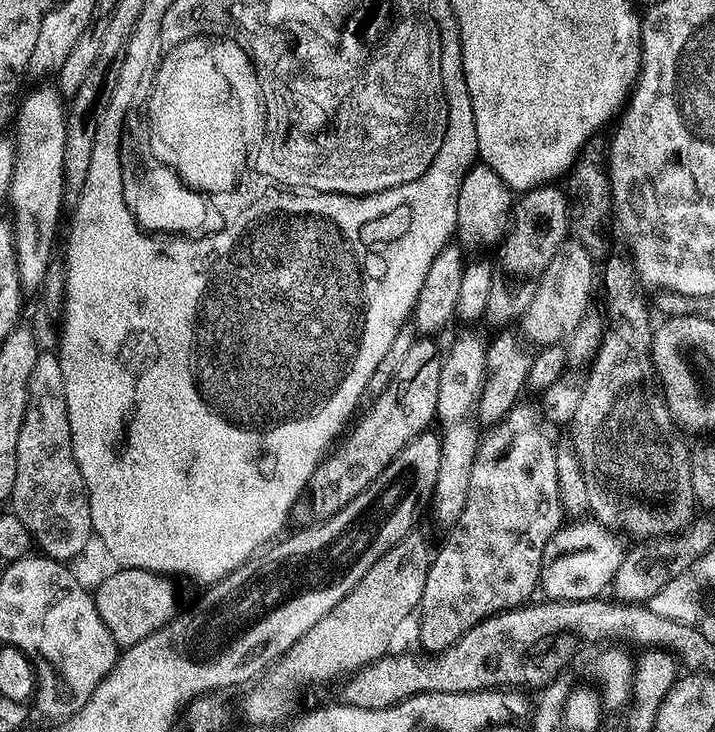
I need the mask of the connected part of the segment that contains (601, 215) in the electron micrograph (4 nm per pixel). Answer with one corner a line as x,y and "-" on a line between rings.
595,136
588,140
568,174
570,180
566,186
570,195
568,220
571,237
579,241
596,260
603,259
608,252
606,250
608,234
602,228
613,207
612,185
609,182
606,165
606,142
602,139
604,138

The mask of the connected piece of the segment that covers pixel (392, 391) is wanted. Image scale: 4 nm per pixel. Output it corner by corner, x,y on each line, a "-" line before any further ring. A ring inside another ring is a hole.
420,338
410,346
409,354
403,359
402,366
398,367
398,372
391,378
386,390
374,397
368,409
363,409
364,417
362,412
347,435
325,455
314,470
306,489
308,512
313,516
313,521
329,520
334,514
338,514
338,510
342,510
346,502
362,494
362,490
366,490
370,482
374,482
374,478
378,478
378,474
382,474
382,470
390,466
392,459
410,441
433,427
442,359
441,349
436,349
434,341
436,340
432,338

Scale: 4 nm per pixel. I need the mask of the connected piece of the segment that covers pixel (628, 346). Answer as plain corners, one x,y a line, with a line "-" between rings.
613,254
602,265
604,292
608,295
608,324
606,320
600,348
592,357
588,377
580,388
578,406
570,425
570,444
586,480
588,511
597,522
617,534
633,536
636,542
672,537
684,532
698,516
694,485
690,483
690,444
684,441
687,439
672,420
668,403
654,383
651,356
654,324
648,321
648,308
640,297
634,269
625,257
623,260

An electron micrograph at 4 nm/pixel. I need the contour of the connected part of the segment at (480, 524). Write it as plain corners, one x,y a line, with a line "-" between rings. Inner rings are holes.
517,403
500,421
491,425
483,435
480,441
480,448
476,451
476,461
473,462
470,470
470,494
466,494
466,506
462,509
458,522
447,529
445,536
448,537
444,540
445,548
440,553
437,551
433,555
432,564
428,567
426,586
422,590
422,598
420,599
418,609
418,617
420,616
420,644
425,648
425,650
423,649
425,653
439,654
444,652
450,646
457,644
471,628
478,626
478,622
482,622
486,618
496,616
498,613
505,612
511,608
519,608
529,603
535,597
532,595
537,595
540,582
540,567
544,561
546,542
550,542
550,538
562,526
562,511
558,498
557,467
555,466
558,448
556,444
552,445
552,440
548,437
547,432
549,429
546,427
539,411
533,405
531,408
530,405
524,403

